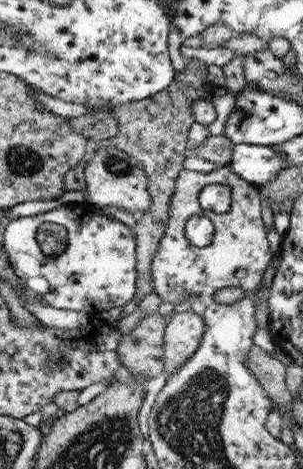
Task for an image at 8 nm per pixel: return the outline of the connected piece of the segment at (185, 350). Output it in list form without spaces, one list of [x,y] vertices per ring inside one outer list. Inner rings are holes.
[[[191,310],[174,314],[164,326],[164,374],[174,373],[198,349],[204,335],[204,319]]]

